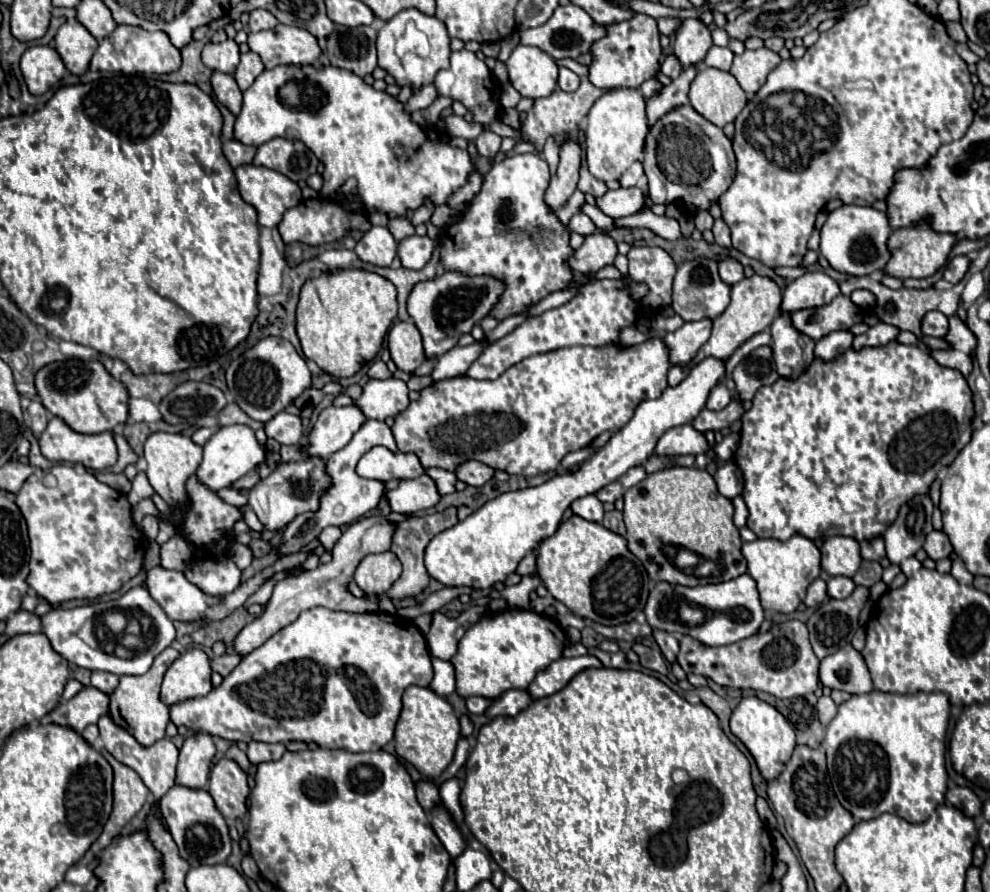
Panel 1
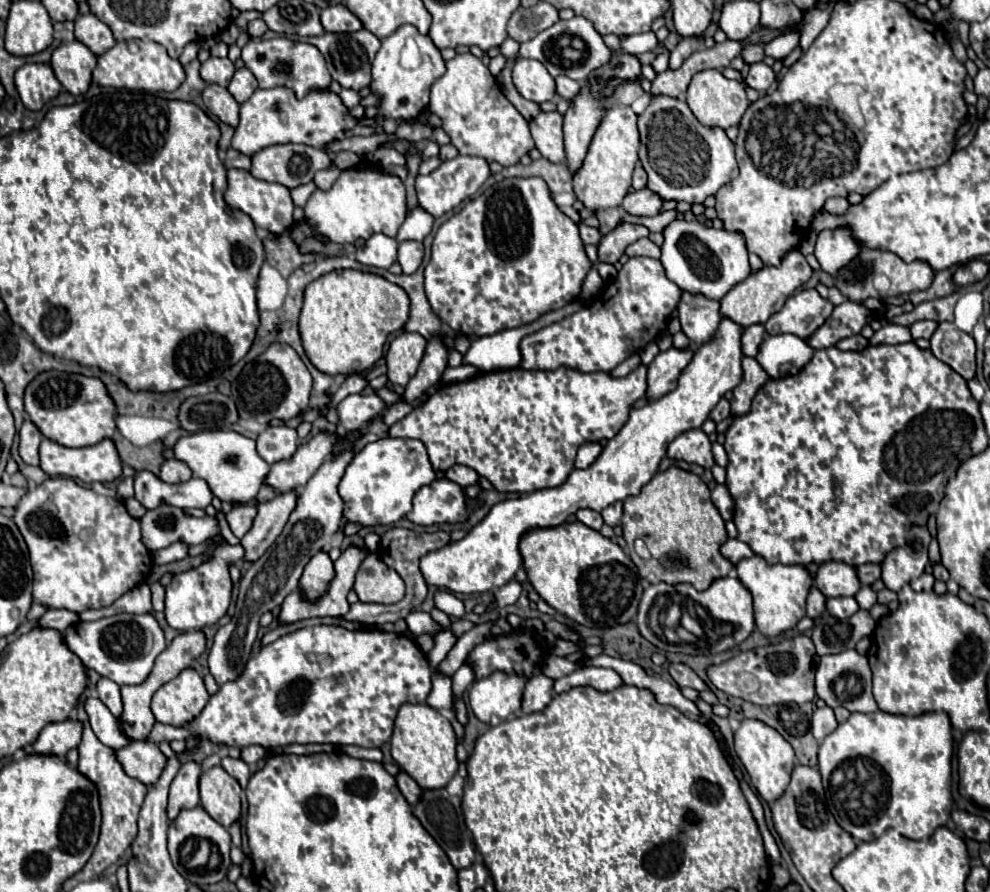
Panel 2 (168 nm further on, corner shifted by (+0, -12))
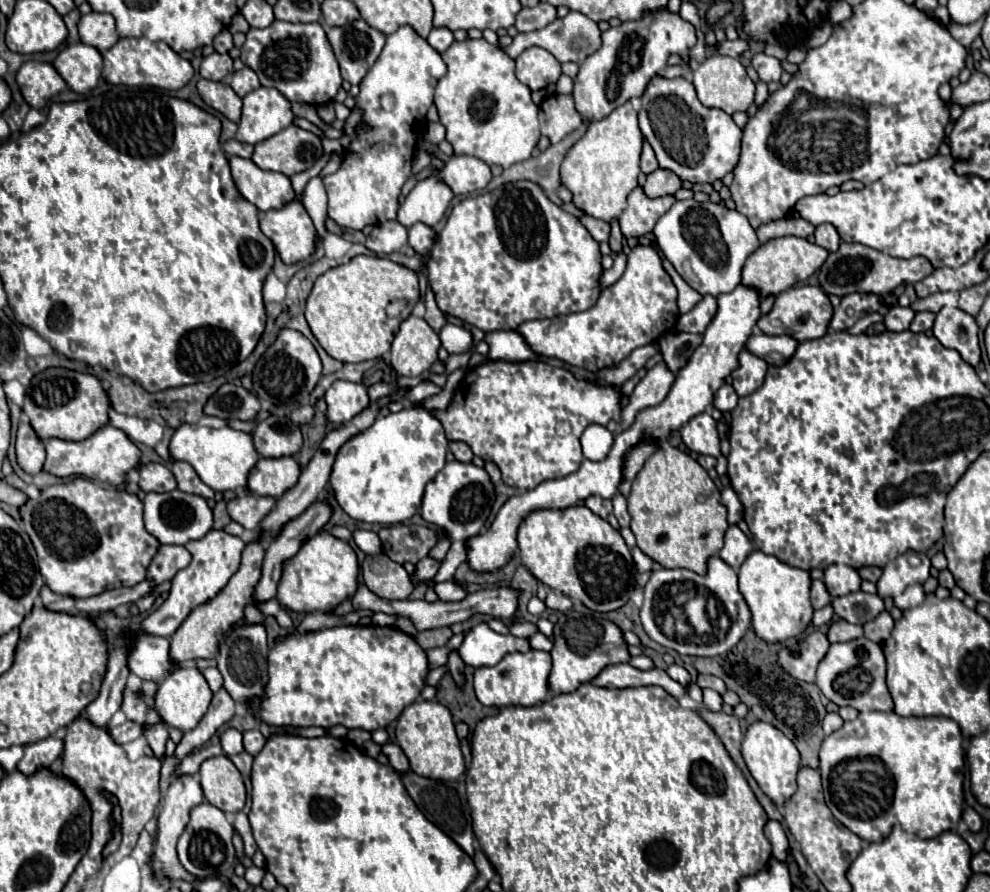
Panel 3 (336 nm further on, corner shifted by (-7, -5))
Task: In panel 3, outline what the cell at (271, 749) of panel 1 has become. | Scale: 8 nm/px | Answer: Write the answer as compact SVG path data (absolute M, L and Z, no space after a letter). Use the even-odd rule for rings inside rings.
M248 730L248 732L244 732L244 750L248 754L256 756L262 750L264 744L266 744L266 738L260 734L260 730Z

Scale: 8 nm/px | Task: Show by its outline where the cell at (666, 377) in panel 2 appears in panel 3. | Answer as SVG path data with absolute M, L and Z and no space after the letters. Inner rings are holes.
M658 362L646 376L636 384L634 392L628 398L628 404L622 408L618 430L628 430L636 420L636 414L648 406L658 406L666 396L674 382L674 374L666 368L664 362Z

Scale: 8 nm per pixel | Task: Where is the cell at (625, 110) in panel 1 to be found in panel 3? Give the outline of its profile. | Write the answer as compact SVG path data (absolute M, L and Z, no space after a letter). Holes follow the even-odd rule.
M630 102L588 126L586 134L568 150L560 166L560 182L572 192L572 204L584 214L610 222L624 212L628 194L638 186L642 132Z

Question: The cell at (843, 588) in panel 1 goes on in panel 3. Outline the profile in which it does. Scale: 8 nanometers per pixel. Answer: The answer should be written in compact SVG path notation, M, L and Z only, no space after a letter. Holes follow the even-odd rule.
M862 590L834 598L832 606L834 612L850 624L866 624L884 610L884 602L878 594L866 594Z

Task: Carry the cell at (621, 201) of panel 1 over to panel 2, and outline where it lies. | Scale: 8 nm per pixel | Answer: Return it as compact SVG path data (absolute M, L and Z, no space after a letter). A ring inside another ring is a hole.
M645 187L645 189L639 189L639 191L627 193L621 207L629 215L635 215L635 217L655 217L661 209L661 203L663 201L659 199L659 195Z

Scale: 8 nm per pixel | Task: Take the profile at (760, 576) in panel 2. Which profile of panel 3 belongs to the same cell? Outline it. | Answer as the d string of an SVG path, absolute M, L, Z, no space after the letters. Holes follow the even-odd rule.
M754 550L738 572L738 590L752 612L752 628L764 642L784 642L806 630L812 620L810 604L810 576L806 570L782 564L778 558Z

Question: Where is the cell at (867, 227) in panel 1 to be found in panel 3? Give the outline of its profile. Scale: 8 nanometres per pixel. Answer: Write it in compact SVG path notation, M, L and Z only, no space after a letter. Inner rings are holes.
M820 224L820 226L816 226L814 238L816 238L818 246L822 246L822 248L826 248L830 252L834 252L838 248L838 244L840 244L838 232L836 232L836 228L832 224Z

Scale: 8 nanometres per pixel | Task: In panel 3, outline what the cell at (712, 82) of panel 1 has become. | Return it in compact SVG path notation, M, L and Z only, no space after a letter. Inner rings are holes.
M712 54L700 66L696 66L694 88L704 106L720 108L726 114L734 114L738 110L746 112L748 106L754 102L754 90L756 90L754 82L748 78L746 68L740 64L740 60L730 56L720 56L720 54Z

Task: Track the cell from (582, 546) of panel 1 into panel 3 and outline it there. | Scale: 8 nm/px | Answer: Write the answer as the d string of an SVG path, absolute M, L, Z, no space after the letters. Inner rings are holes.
M570 506L564 510L536 510L520 522L516 540L522 564L532 572L534 578L544 582L552 590L558 590L570 598L578 598L594 612L610 612L626 604L632 580L630 574L634 570L632 554L620 532L586 506Z

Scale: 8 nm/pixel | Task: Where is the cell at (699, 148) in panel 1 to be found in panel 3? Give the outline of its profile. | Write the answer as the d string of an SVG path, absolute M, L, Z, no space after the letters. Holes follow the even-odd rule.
M654 76L642 96L640 130L652 144L660 168L676 172L686 182L714 182L734 170L740 158L742 130L724 110L708 110L686 78Z

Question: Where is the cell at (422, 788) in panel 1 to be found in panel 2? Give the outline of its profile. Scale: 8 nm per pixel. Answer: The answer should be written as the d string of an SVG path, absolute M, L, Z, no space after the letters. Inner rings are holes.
M399 773L397 783L399 783L399 789L401 789L403 797L409 801L409 805L417 805L421 795L423 795L423 789L407 773Z

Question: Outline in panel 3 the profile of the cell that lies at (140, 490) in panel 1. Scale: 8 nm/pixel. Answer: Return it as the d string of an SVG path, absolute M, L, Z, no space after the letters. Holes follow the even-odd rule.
M144 464L140 468L140 488L144 492L170 492L176 488L176 478L172 478L166 464Z

